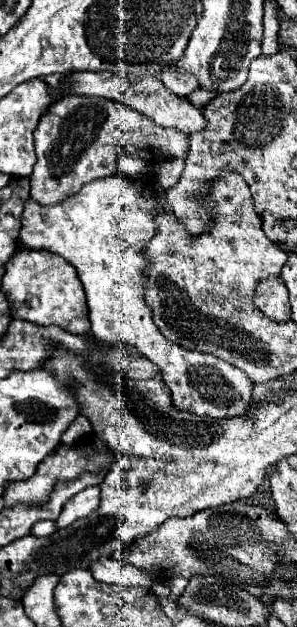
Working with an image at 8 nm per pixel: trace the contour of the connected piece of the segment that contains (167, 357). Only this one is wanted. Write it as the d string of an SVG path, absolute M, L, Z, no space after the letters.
M110 175L86 183L78 193L66 197L56 205L44 207L36 203L32 197L28 197L22 213L20 241L26 247L48 249L56 255L62 255L78 269L80 281L84 283L86 297L88 297L92 335L100 341L108 341L114 345L136 347L146 359L150 359L160 369L162 381L170 389L172 403L178 409L196 413L198 417L210 417L214 421L242 417L250 409L252 389L254 389L254 383L246 377L246 373L234 369L234 365L226 361L218 361L218 357L210 357L210 353L194 353L182 349L180 345L174 345L158 331L158 327L152 321L152 311L144 301L144 289L148 281L146 279L148 261L144 259L142 249L156 233L154 217L158 215L158 211L160 211L158 195L148 185L144 185L142 181L128 181L128 177L124 175Z

